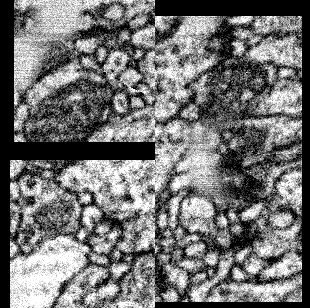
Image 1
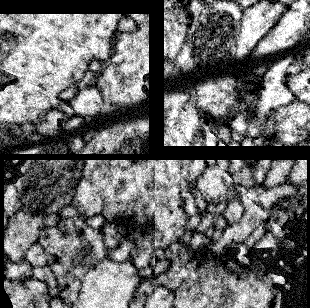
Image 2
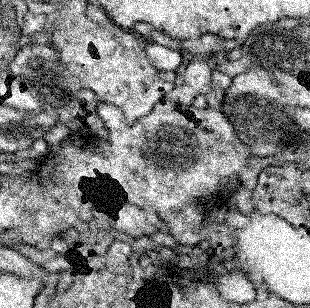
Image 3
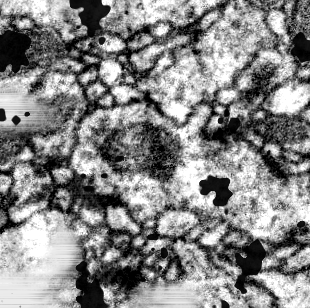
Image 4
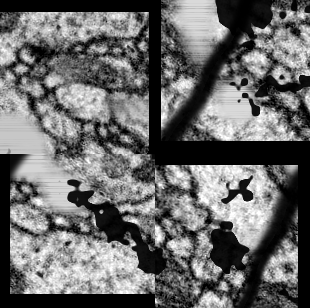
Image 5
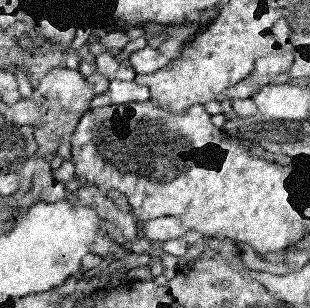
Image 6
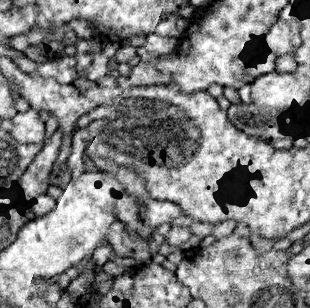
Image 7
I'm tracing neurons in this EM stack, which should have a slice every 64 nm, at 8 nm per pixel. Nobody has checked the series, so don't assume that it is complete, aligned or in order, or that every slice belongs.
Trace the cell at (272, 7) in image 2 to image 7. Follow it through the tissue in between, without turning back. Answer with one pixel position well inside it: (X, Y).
(278, 91)

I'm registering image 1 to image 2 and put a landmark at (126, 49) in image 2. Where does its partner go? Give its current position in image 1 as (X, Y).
(186, 35)

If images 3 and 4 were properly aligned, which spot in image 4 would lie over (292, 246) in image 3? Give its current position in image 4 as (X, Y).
(17, 246)

